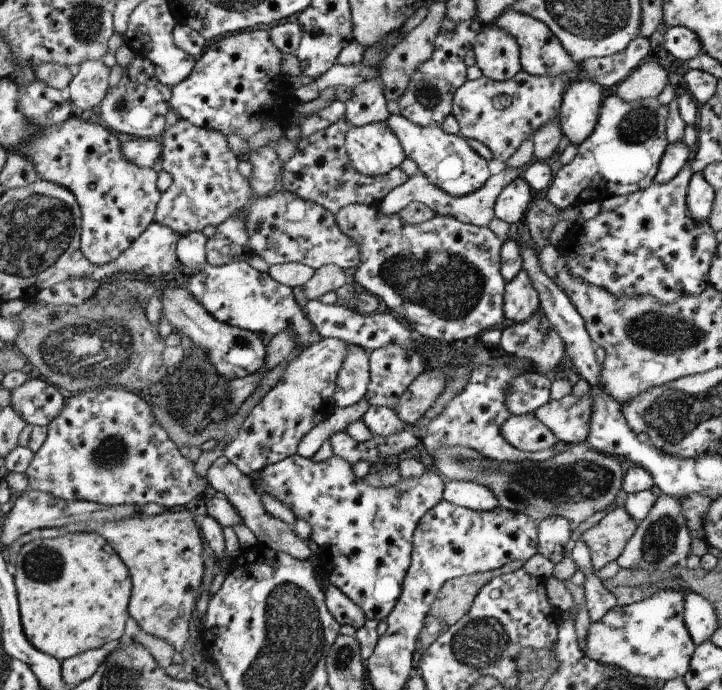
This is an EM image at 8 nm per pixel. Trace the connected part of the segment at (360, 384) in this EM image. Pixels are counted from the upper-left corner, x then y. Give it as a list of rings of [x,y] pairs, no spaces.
[[[348,343],[346,359],[338,374],[333,402],[337,407],[350,407],[370,396],[370,352]]]

